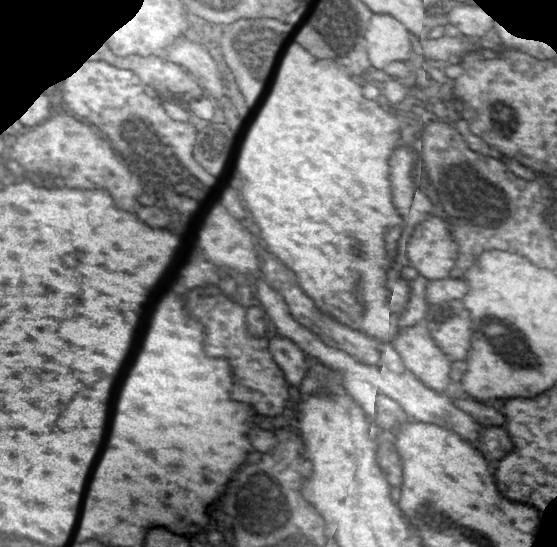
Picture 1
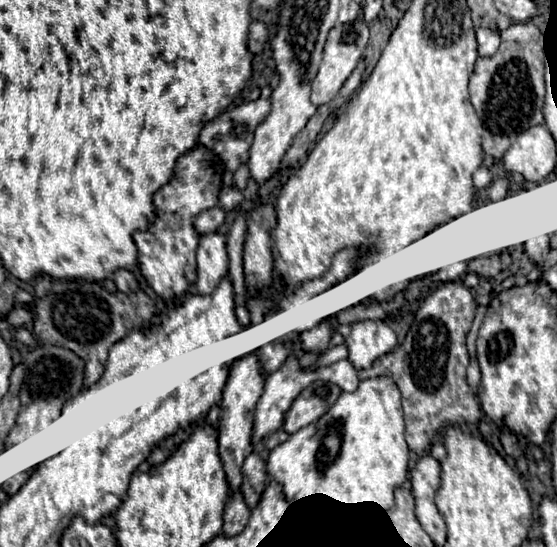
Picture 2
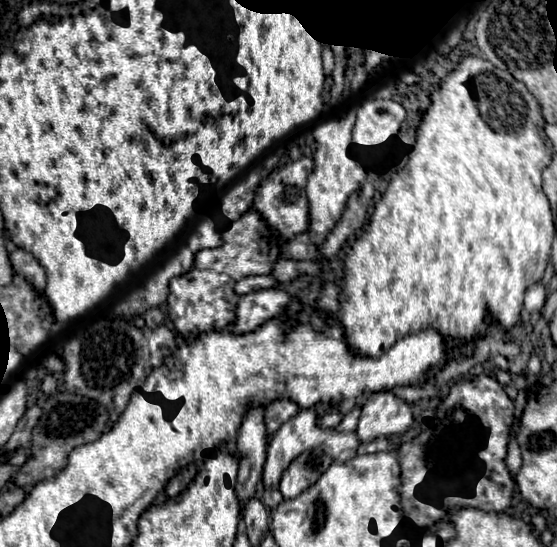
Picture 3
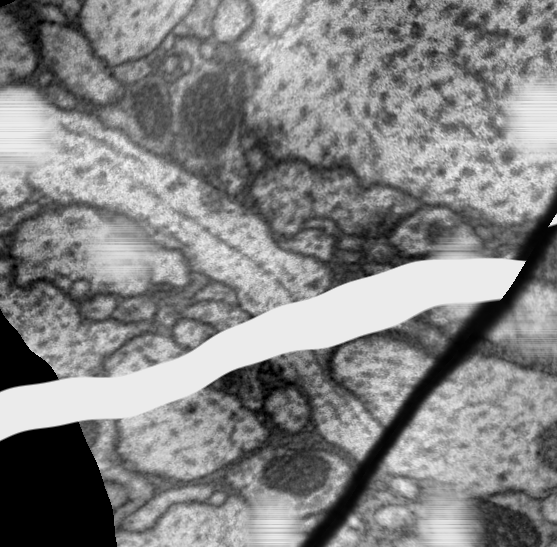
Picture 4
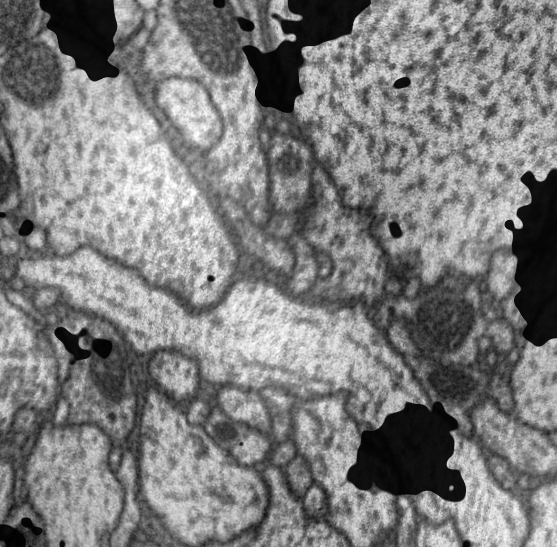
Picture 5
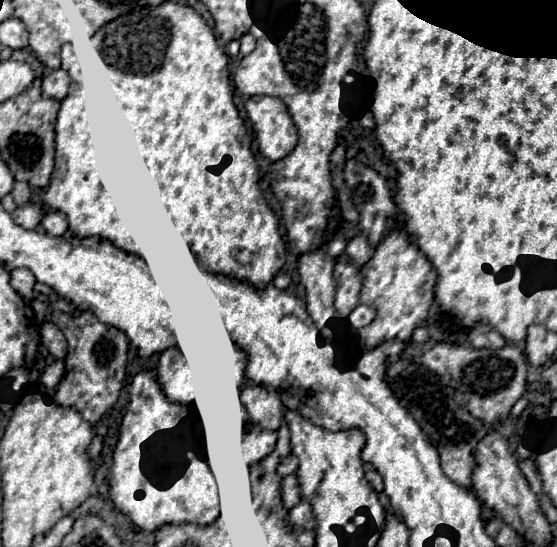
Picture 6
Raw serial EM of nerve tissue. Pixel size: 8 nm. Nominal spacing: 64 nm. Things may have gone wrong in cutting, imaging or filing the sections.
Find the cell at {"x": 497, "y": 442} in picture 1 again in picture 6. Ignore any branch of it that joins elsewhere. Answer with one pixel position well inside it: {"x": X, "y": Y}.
{"x": 300, "y": 516}

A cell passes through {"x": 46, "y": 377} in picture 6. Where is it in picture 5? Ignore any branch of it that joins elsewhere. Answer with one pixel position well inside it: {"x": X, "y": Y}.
{"x": 60, "y": 412}

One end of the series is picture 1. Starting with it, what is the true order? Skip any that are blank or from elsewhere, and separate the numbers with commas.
1, 2, 3, 4, 5, 6

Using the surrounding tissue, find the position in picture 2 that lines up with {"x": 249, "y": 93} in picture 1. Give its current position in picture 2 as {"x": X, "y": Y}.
{"x": 403, "y": 36}

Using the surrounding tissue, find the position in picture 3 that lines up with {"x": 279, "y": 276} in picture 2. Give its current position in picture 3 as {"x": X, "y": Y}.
{"x": 336, "y": 345}

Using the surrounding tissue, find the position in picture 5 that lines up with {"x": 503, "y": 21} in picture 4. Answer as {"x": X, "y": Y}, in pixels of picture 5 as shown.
{"x": 456, "y": 16}

